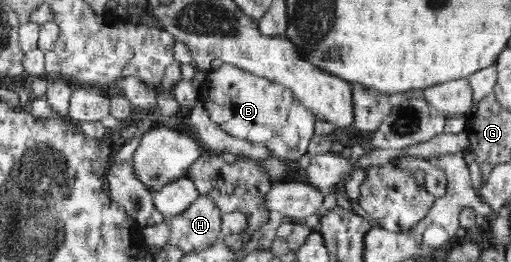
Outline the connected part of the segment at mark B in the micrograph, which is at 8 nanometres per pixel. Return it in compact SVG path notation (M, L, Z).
M222 63L218 69L209 70L203 81L202 93L201 102L208 116L228 134L254 145L266 146L270 154L280 159L299 160L307 154L317 118L287 86Z

